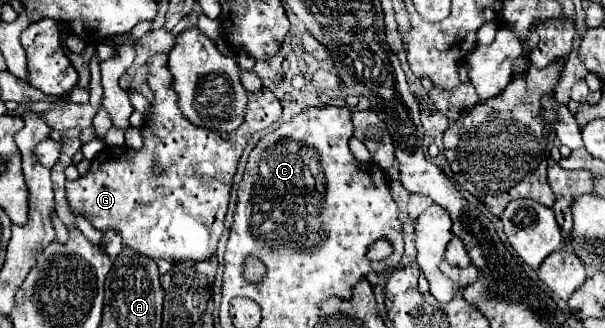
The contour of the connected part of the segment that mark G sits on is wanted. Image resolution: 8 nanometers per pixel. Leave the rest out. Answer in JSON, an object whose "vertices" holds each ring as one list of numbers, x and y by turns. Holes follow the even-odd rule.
{"vertices":[[157,54,149,60,149,88,155,94,155,102,141,130,145,146,141,150,127,150,125,146,101,150,83,178,67,182,67,202,75,216,83,216,99,232,117,230,127,248,151,260,207,260,215,254,223,232,239,156,255,132,277,122,281,102,267,88,259,94,249,94,245,122,229,138,229,134,207,132,183,120,171,90,167,54],[153,164,163,168,161,176,151,172]]}

